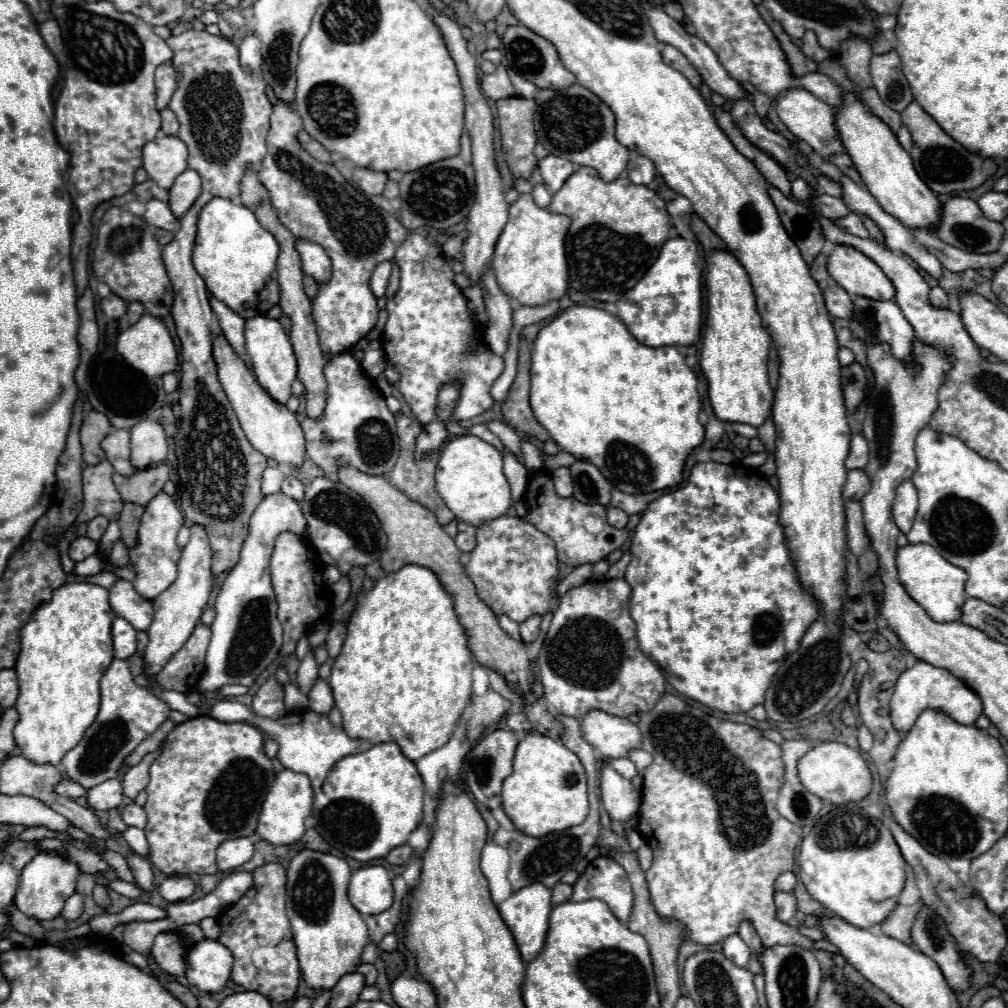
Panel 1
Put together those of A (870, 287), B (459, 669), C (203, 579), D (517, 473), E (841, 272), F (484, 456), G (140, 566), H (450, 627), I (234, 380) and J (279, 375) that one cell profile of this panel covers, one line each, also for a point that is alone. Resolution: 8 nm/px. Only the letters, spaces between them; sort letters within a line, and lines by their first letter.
A E
B H
C
D
F
G
I
J

